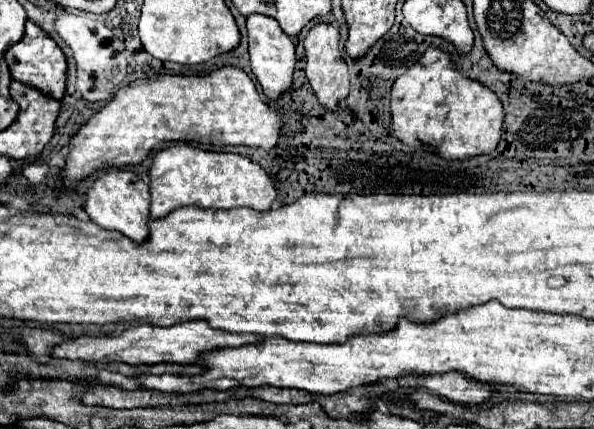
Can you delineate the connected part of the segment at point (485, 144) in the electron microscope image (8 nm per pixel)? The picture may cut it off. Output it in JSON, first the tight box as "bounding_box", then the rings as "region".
{"bounding_box":[390,48,504,160],"region":[[[428,48],[420,62],[394,82],[390,114],[392,134],[398,140],[414,136],[422,144],[432,146],[444,160],[468,160],[490,154],[500,140],[504,124],[504,110],[496,94],[454,70],[450,56],[438,48]]]}

